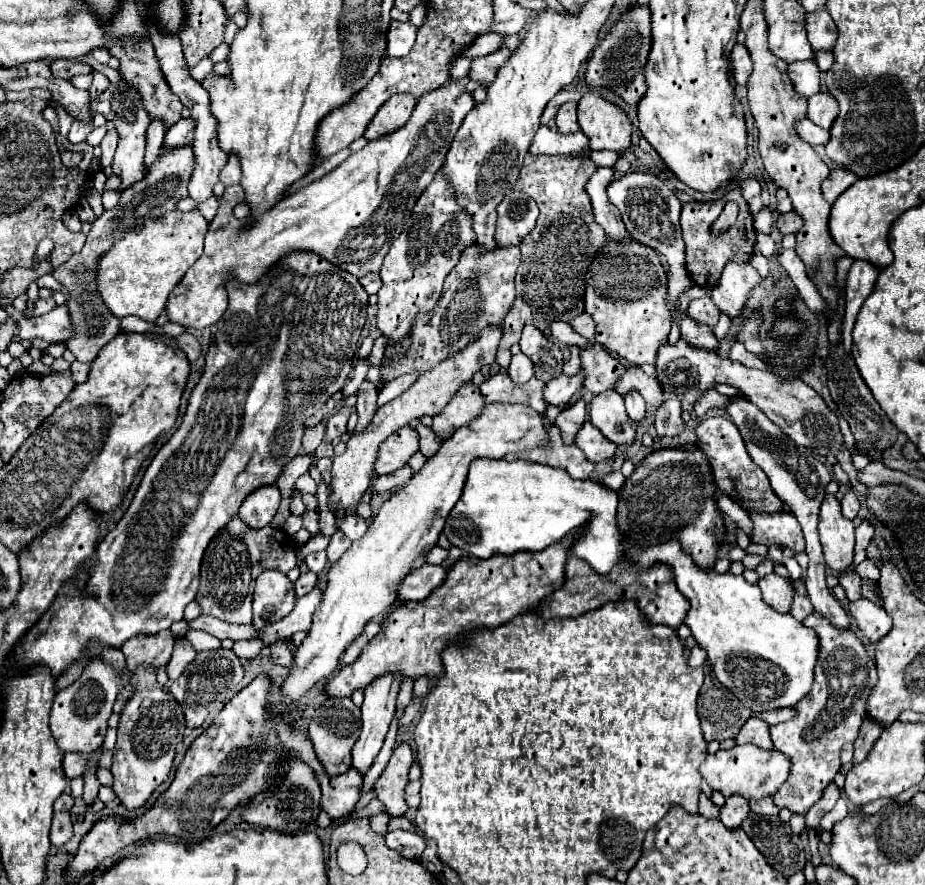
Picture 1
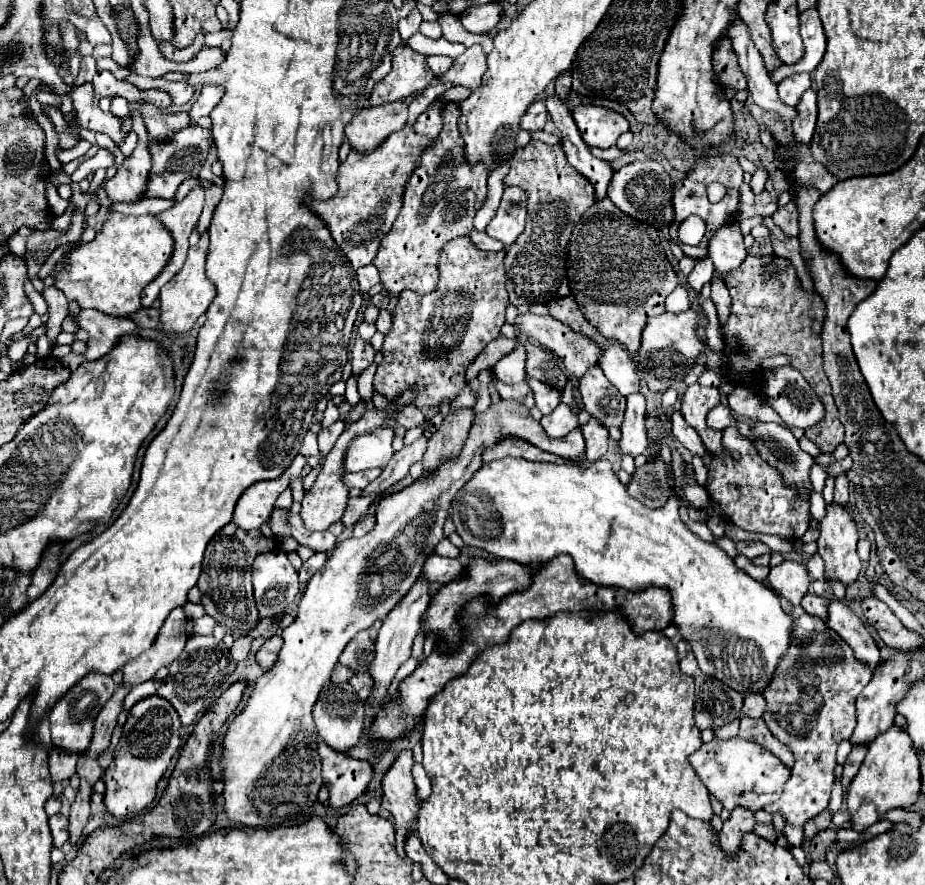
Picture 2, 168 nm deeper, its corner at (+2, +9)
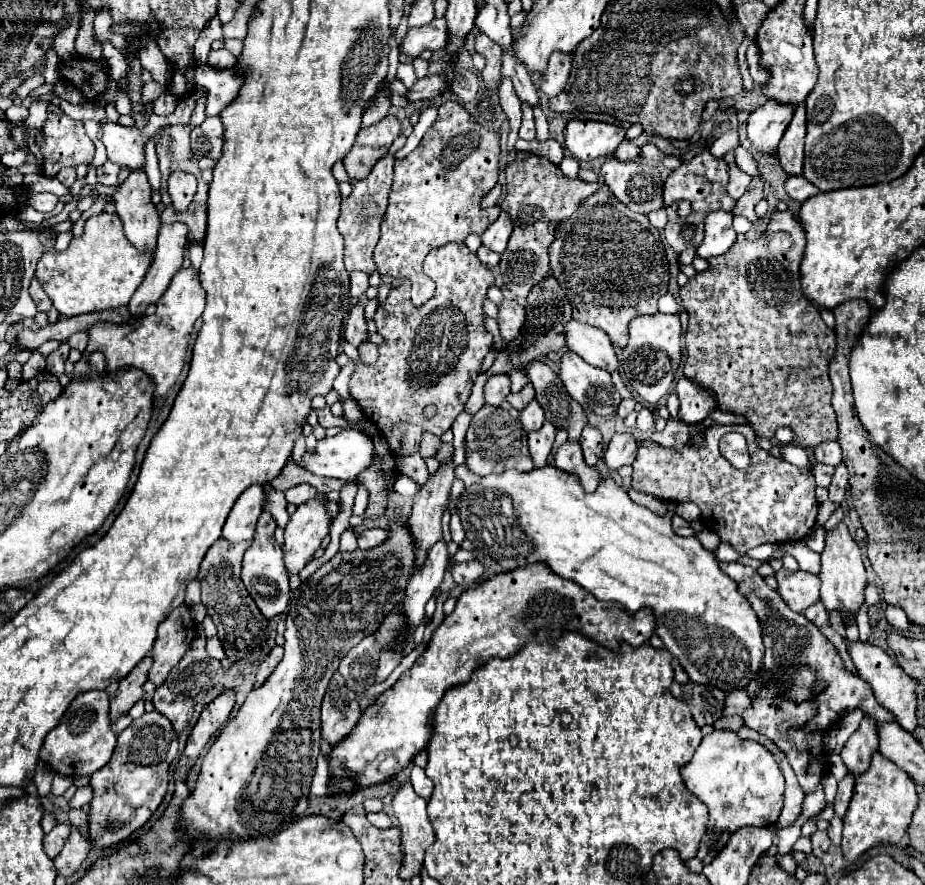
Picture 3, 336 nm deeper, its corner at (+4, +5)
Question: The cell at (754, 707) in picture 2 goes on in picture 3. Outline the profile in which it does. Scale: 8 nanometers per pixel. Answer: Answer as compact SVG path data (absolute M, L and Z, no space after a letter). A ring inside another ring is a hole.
M731 691L727 695L727 705L725 707L727 707L727 711L731 711L731 715L733 713L741 715L743 711L747 711L751 707L751 699L749 699L747 691Z

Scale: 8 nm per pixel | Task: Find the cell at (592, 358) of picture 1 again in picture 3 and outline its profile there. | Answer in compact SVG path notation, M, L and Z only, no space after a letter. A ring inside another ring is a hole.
M505 299L503 305L499 307L499 329L501 329L501 337L505 341L513 341L515 337L519 337L519 333L523 333L523 325L525 325L525 307L521 307L515 301Z

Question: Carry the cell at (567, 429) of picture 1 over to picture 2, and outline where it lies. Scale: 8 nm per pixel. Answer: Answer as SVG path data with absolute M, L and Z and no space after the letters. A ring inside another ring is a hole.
M561 403L557 409L553 409L553 413L541 419L541 427L549 437L563 437L577 427L577 415L573 415L571 409Z

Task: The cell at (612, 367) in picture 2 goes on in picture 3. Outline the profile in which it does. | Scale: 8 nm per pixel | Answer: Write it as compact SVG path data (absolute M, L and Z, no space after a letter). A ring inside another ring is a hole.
M569 321L565 327L565 337L567 337L567 347L575 351L589 365L595 365L609 373L619 369L617 353L609 337L601 329L595 329L585 323Z

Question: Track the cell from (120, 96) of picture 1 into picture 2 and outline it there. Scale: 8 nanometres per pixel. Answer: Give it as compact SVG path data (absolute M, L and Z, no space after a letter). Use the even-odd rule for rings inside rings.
M137 143L133 155L125 159L117 175L105 181L105 193L111 201L137 203L145 195L147 179L151 171L151 153L147 143Z

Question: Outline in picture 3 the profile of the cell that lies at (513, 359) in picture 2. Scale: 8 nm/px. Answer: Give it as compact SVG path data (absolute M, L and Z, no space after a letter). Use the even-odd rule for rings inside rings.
M505 373L493 375L485 383L485 401L489 405L501 405L503 399L509 395L509 391L511 391L511 379Z

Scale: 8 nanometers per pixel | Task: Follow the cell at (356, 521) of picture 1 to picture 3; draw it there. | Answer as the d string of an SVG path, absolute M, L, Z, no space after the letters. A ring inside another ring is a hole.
M379 527L365 529L359 535L359 549L371 549L375 545L381 545L385 539L387 539L387 531L385 529L379 529Z

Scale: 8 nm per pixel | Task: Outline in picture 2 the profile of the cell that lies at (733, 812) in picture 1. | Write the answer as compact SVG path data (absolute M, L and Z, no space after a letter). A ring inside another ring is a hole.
M735 809L729 817L729 821L723 823L723 831L719 835L721 851L733 855L741 849L741 839L745 833L751 833L755 827L755 815L747 809Z

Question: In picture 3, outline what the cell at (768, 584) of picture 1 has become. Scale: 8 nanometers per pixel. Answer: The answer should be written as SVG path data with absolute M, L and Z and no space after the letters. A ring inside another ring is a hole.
M779 569L775 573L775 579L779 583L779 595L783 597L783 601L787 601L789 609L795 609L795 611L803 611L807 609L809 605L817 603L819 601L819 577L817 575L811 575L811 573L805 573L805 571L793 571L789 573L789 569Z

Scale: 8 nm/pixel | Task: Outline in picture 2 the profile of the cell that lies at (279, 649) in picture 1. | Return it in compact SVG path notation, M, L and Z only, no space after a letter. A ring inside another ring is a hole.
M273 635L271 639L267 639L261 649L257 651L257 663L267 671L275 661L277 661L277 655L281 651L281 645L283 645L283 639L279 635Z

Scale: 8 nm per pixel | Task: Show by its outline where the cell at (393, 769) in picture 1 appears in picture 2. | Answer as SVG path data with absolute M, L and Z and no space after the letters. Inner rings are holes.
M401 751L389 773L383 777L383 809L391 813L395 823L395 847L399 857L405 857L405 841L415 833L415 819L419 815L421 799L411 777L413 755Z

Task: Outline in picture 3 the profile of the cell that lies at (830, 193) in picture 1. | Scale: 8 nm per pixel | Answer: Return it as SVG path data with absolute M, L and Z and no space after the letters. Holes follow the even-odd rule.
M803 175L789 177L787 183L785 183L785 191L795 201L807 201L809 197L813 197L813 195L819 193L819 189L815 189L815 185L811 185Z

